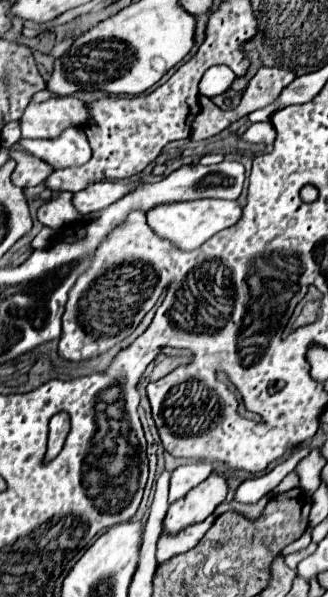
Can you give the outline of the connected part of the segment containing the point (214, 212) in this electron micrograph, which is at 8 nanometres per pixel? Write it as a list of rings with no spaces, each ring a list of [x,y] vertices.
[[[195,200],[195,202],[175,202],[157,206],[147,214],[147,224],[151,230],[169,240],[179,250],[195,250],[203,242],[207,242],[213,234],[221,232],[223,228],[233,226],[241,218],[241,206],[233,200]]]

